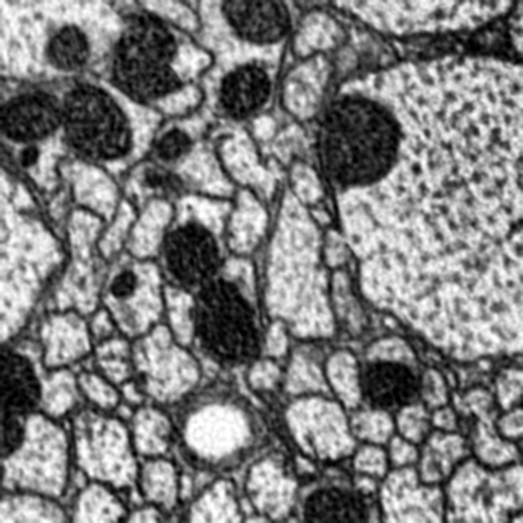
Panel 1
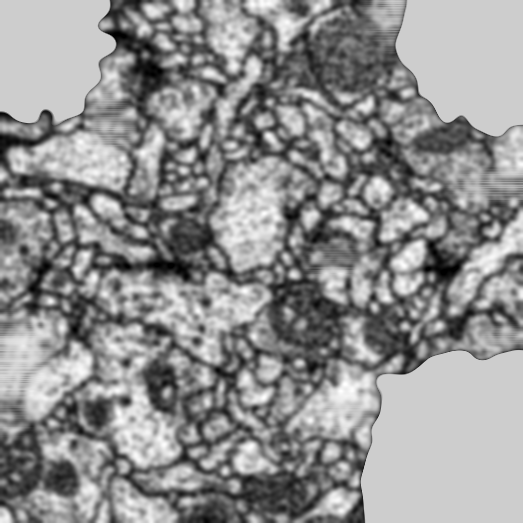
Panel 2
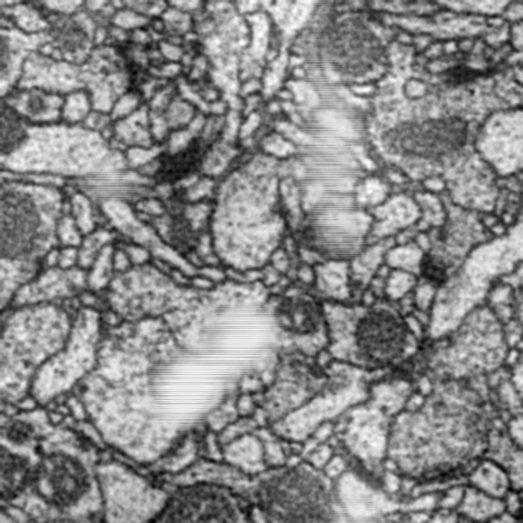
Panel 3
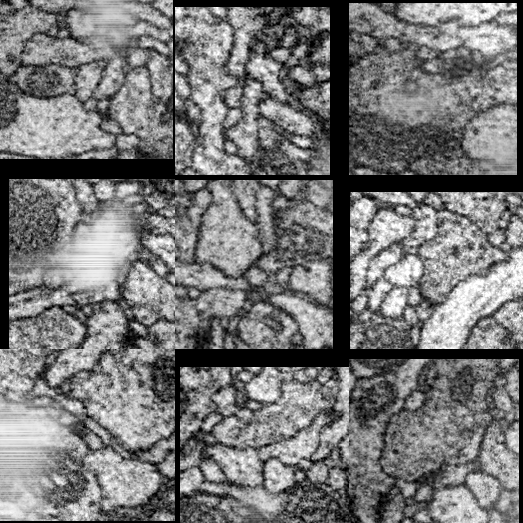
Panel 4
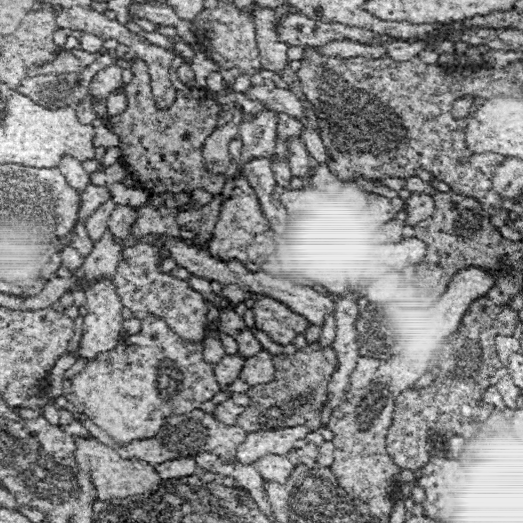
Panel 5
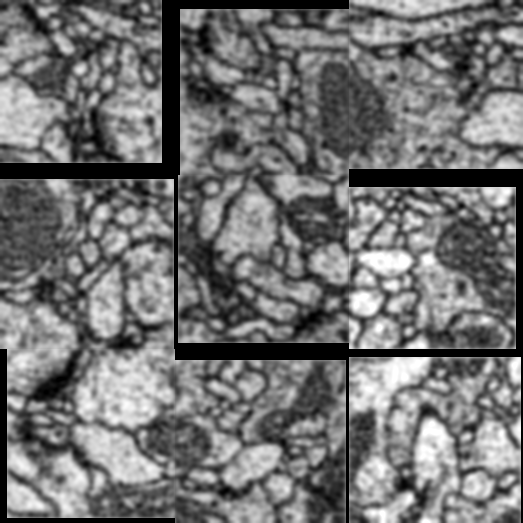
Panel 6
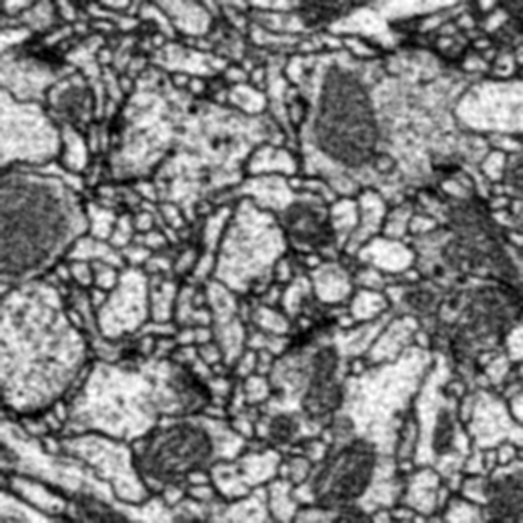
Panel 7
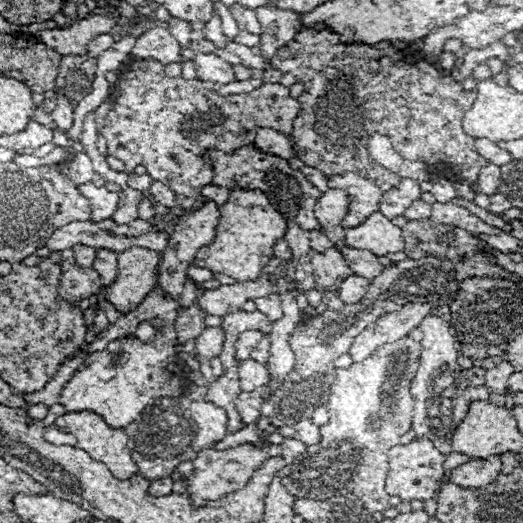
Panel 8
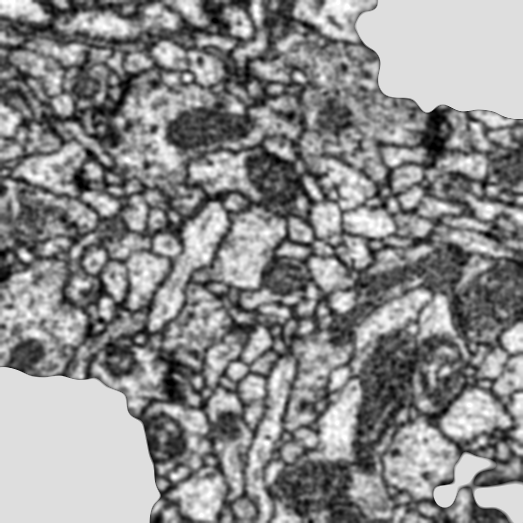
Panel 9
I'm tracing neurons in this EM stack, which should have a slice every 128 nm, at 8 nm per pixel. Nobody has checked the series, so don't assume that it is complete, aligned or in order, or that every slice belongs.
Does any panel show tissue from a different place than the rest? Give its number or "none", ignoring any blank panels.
1

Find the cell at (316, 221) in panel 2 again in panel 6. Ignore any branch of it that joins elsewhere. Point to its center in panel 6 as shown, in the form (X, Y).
(295, 144)

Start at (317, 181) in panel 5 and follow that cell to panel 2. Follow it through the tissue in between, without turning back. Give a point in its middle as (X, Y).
(347, 206)

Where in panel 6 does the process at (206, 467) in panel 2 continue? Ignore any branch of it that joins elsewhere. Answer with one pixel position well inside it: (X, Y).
(302, 387)

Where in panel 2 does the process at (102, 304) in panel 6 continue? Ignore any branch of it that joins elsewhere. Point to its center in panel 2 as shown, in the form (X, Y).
(45, 390)

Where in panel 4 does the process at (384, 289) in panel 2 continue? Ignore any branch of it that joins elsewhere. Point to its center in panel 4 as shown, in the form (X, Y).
(379, 292)

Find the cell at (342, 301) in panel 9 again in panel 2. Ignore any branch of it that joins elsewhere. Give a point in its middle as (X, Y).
(404, 286)

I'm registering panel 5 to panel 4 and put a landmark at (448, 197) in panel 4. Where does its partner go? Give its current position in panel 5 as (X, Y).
(447, 180)

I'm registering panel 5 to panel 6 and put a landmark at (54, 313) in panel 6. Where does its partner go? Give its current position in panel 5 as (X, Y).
(54, 308)

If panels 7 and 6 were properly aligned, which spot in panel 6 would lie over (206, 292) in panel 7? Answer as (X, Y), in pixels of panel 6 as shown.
(206, 272)

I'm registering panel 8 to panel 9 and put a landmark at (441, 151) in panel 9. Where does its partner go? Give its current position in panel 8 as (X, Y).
(444, 160)

